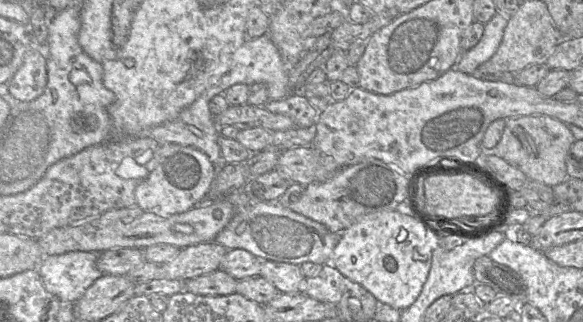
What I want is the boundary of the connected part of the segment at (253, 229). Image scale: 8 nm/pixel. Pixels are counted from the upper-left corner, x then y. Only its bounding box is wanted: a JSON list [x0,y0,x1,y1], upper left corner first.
[214,190,338,265]

